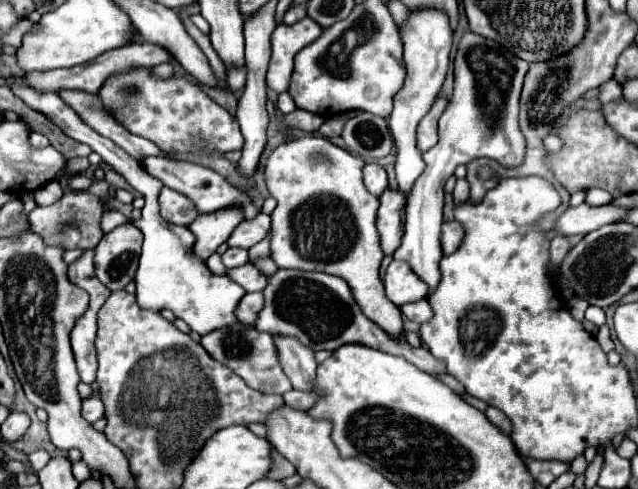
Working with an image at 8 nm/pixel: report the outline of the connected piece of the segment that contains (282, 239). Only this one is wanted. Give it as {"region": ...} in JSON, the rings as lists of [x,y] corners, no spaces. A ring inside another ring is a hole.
{"region":[[[305,136],[305,138],[299,138],[299,140],[289,140],[289,142],[283,142],[281,146],[277,146],[277,148],[273,150],[273,154],[269,156],[267,166],[265,166],[267,188],[269,188],[271,196],[277,200],[277,208],[275,208],[273,214],[271,214],[271,218],[273,218],[273,228],[271,228],[271,258],[273,258],[273,262],[275,262],[279,268],[317,270],[317,272],[341,276],[341,278],[349,284],[349,288],[351,288],[357,304],[359,304],[361,310],[363,310],[363,314],[365,314],[367,318],[375,320],[375,324],[379,324],[385,332],[389,332],[389,334],[399,334],[399,332],[403,332],[401,312],[399,312],[399,308],[387,298],[385,288],[383,288],[383,282],[381,282],[381,278],[379,278],[379,266],[381,266],[381,260],[383,260],[383,250],[381,250],[381,242],[379,242],[379,232],[377,232],[377,228],[375,228],[375,218],[377,218],[379,200],[377,200],[377,196],[373,196],[371,192],[367,192],[367,188],[365,188],[365,184],[363,184],[363,174],[361,174],[363,164],[365,164],[365,162],[363,162],[359,156],[353,156],[351,152],[347,152],[347,150],[331,144],[331,142],[329,142],[327,138],[323,138],[323,136]],[[313,154],[319,154],[319,156],[323,156],[323,158],[313,162],[313,160],[311,160]]]}

